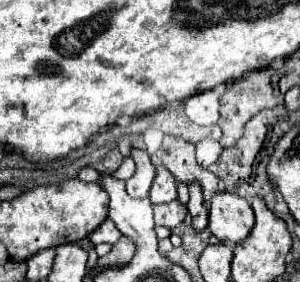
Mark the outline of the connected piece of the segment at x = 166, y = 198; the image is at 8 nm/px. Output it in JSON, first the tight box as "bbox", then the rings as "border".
{"bbox":[150,165,176,203],"border":[[[162,165],[156,167],[156,179],[150,189],[150,199],[152,203],[170,203],[176,199],[176,181]]]}

